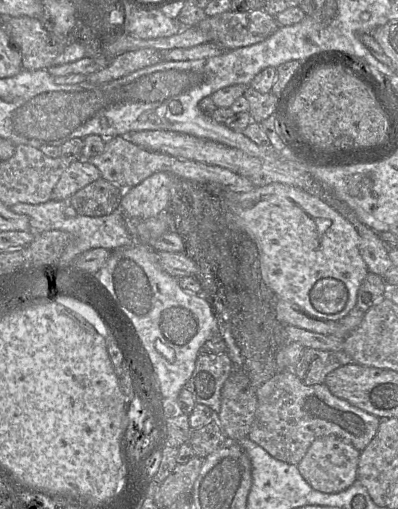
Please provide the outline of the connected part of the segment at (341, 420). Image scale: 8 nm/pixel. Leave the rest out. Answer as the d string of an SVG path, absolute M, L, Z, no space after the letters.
M293 370L278 371L256 389L258 407L248 438L263 448L273 458L291 465L298 465L310 445L318 438L333 435L350 442L362 452L375 436L381 419L334 396L325 383L305 385Z

